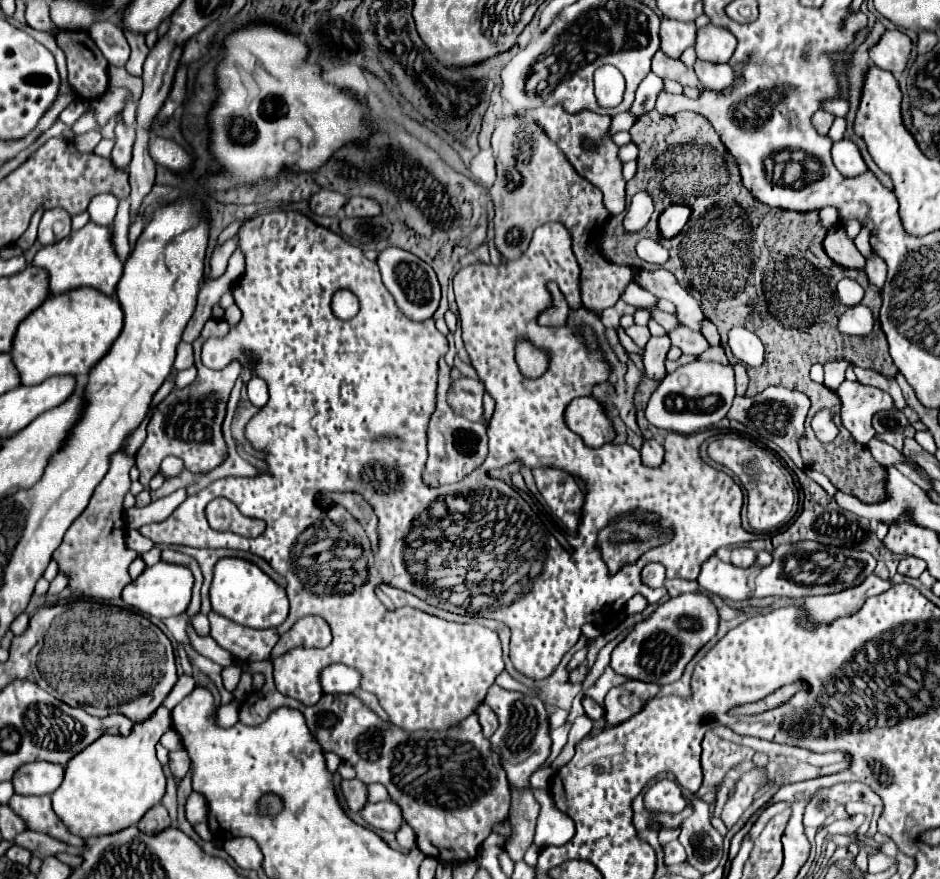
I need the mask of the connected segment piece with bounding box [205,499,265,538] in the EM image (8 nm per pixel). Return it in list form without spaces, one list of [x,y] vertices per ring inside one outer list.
[[[224,499],[224,503],[209,503],[205,508],[205,516],[213,530],[227,530],[247,538],[257,538],[265,532],[265,522],[247,516],[243,518],[237,506],[227,499]]]

